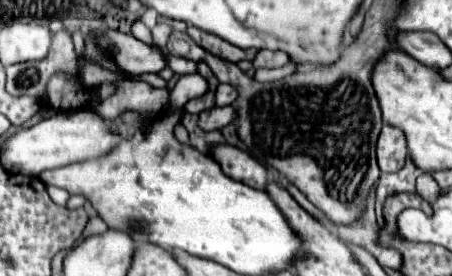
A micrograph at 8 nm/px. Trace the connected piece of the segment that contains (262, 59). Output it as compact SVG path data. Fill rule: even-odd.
M261 50L255 56L253 66L255 68L259 68L259 66L263 66L263 68L279 68L279 66L285 66L289 60L291 60L289 54L285 54L281 50L277 50L277 52L273 52L273 50Z

